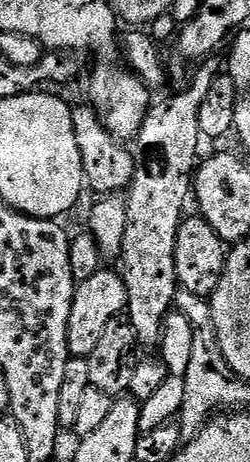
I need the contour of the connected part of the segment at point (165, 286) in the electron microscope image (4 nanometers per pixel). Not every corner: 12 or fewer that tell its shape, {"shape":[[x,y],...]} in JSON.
{"shape":[[221,73],[152,104],[117,265],[139,344],[181,288],[177,231],[200,160],[199,108]]}

